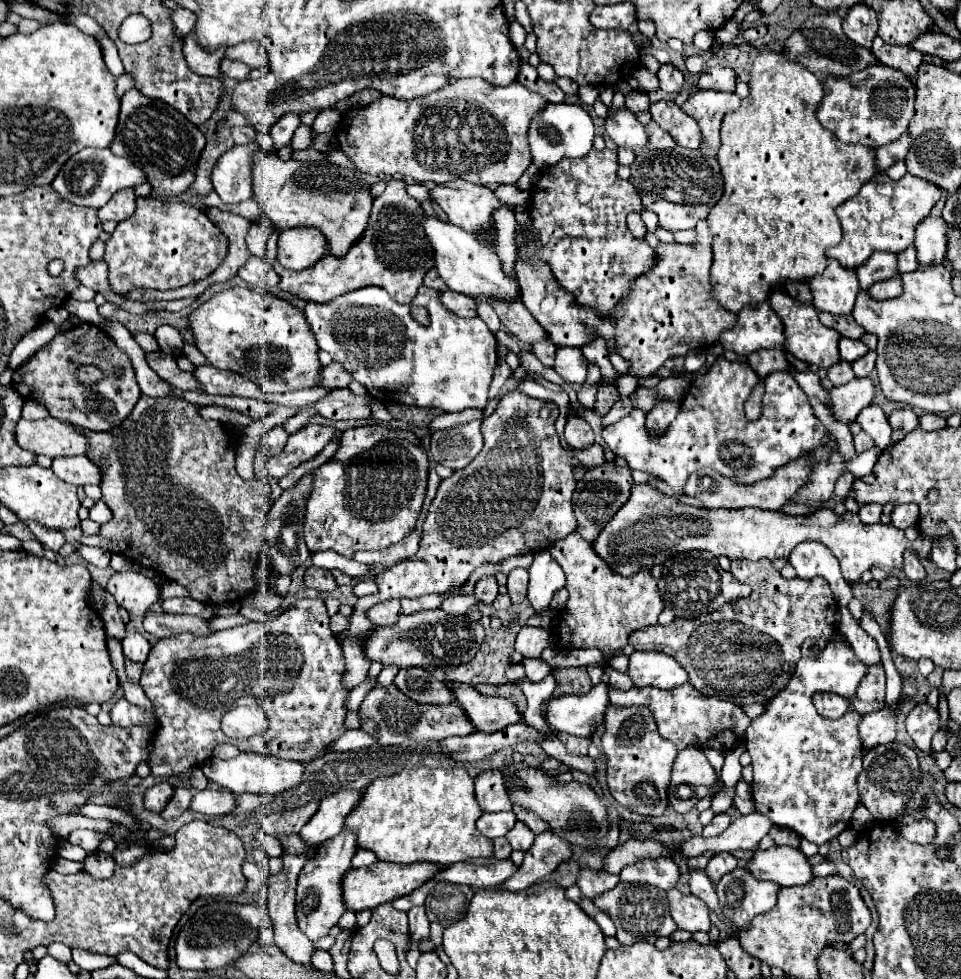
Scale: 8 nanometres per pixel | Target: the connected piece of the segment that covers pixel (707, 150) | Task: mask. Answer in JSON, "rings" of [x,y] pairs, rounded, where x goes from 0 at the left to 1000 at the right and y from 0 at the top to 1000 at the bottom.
{"rings":[[[724,92],[716,98],[716,102],[708,108],[714,116],[718,116],[728,133],[730,147],[728,155],[735,161],[743,161],[749,151],[749,127],[758,114],[770,110],[770,100],[762,94],[745,94],[745,92]]]}

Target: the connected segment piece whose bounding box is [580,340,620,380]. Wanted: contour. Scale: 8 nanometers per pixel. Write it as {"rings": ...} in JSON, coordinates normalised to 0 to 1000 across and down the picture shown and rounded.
{"rings":[[[618,347],[618,351],[610,351],[608,355],[604,355],[606,362],[610,364],[610,368],[614,372],[620,372],[622,376],[631,378],[631,382],[626,382],[629,388],[637,388],[637,386],[643,386],[645,382],[641,380],[641,376],[637,376],[635,368],[633,368],[633,358],[629,355],[629,351],[624,351],[624,347]]]}

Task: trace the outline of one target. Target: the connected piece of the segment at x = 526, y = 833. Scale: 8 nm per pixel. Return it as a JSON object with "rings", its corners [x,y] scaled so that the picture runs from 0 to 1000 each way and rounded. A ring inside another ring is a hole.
{"rings":[[[537,840],[537,844],[533,846],[533,850],[527,852],[527,856],[529,856],[529,860],[533,862],[535,868],[549,870],[552,864],[554,864],[554,860],[556,860],[556,850],[547,842]]]}

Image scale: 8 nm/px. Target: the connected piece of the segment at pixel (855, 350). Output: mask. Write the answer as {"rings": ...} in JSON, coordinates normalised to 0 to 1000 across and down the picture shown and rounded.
{"rings":[[[882,345],[874,347],[874,364],[876,364],[876,368],[889,370],[889,368],[901,364],[901,362],[903,362],[903,355],[895,347],[882,347]]]}

